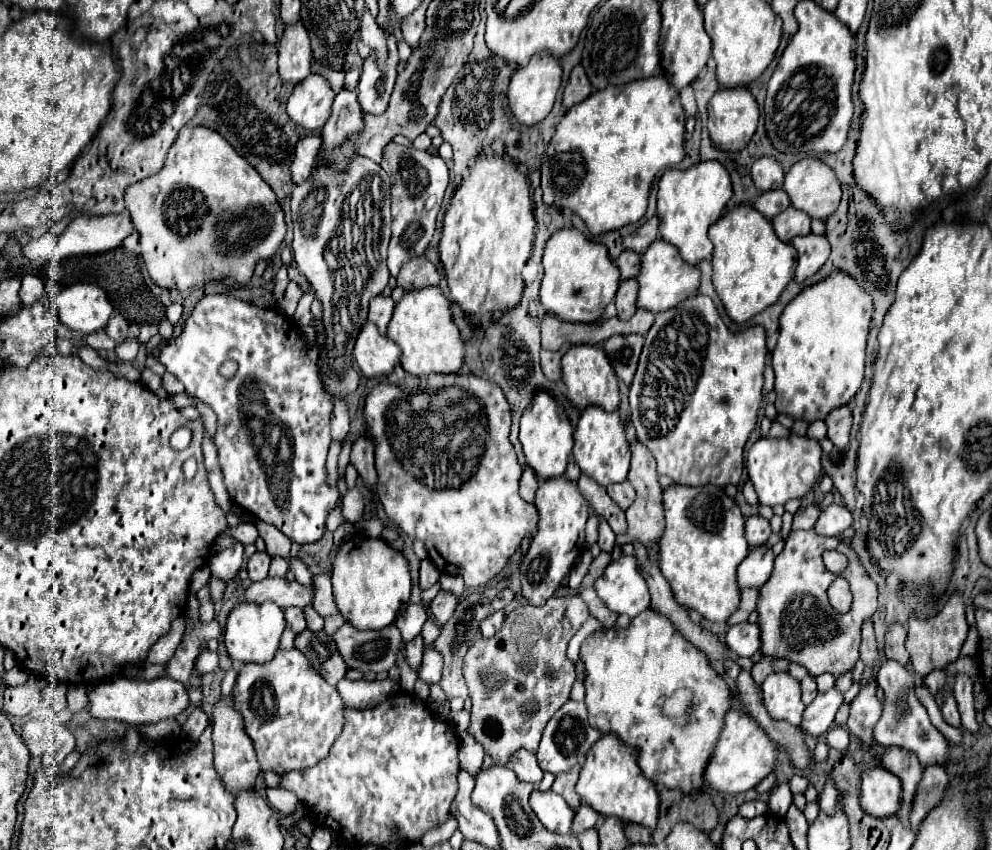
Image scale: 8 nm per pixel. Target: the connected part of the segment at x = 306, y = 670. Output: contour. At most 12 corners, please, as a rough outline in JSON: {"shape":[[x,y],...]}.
{"shape":[[298,649],[244,663],[234,709],[264,769],[326,759],[344,701]]}

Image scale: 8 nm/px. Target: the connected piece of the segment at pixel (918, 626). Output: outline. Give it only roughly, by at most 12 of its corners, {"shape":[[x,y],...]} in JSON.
{"shape":[[952,593],[926,621],[910,617],[906,649],[926,677],[960,655],[964,601]]}

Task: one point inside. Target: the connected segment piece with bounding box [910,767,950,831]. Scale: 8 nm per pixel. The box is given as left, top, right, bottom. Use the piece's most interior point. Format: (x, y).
(935, 781)

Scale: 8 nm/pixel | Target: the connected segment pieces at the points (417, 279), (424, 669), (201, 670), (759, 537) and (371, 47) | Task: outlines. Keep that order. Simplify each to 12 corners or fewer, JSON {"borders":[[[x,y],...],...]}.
{"borders":[[[426,257],[402,265],[396,281],[406,291],[438,285],[440,273]],[[434,647],[424,649],[418,677],[438,683],[442,677],[442,655]],[[204,651],[196,661],[196,673],[204,675],[218,667],[218,653]],[[748,517],[744,535],[748,545],[762,545],[770,535],[764,517]],[[366,9],[358,29],[358,55],[378,53],[386,63],[386,37]]]}

